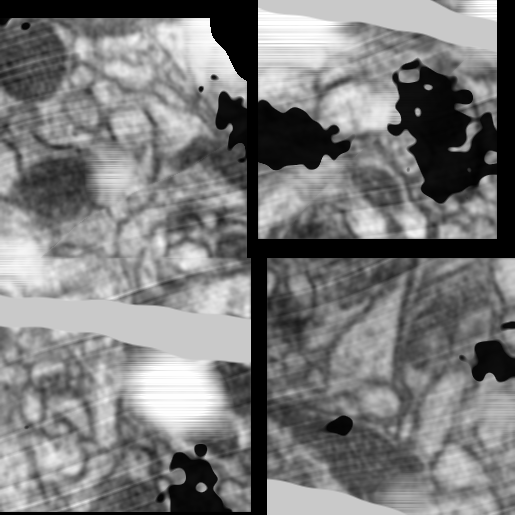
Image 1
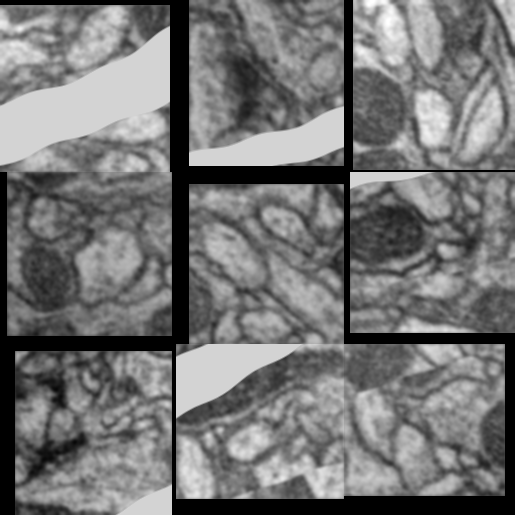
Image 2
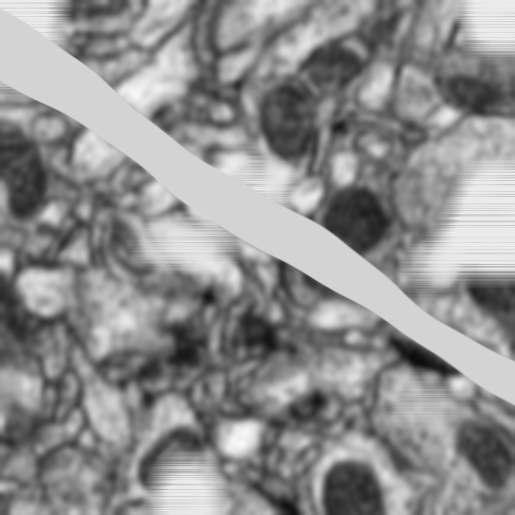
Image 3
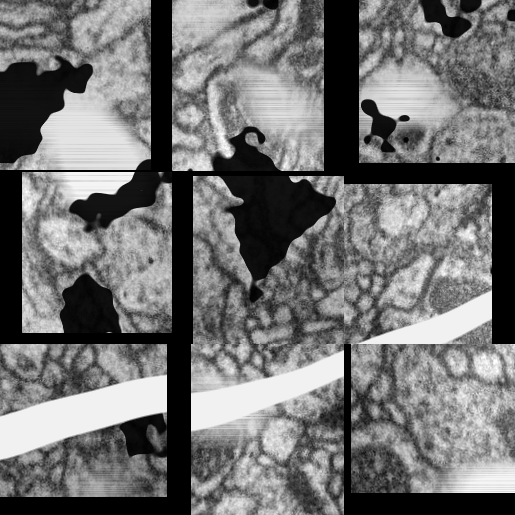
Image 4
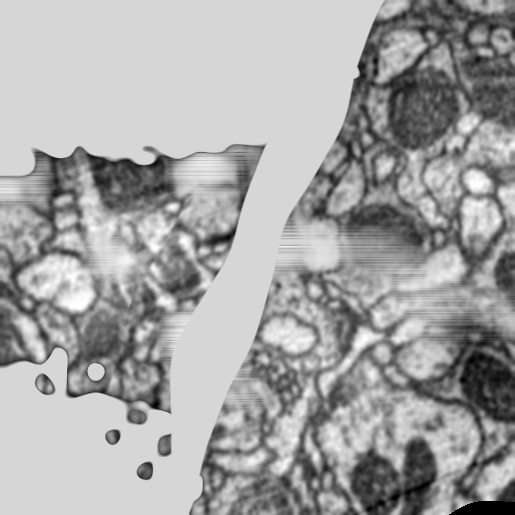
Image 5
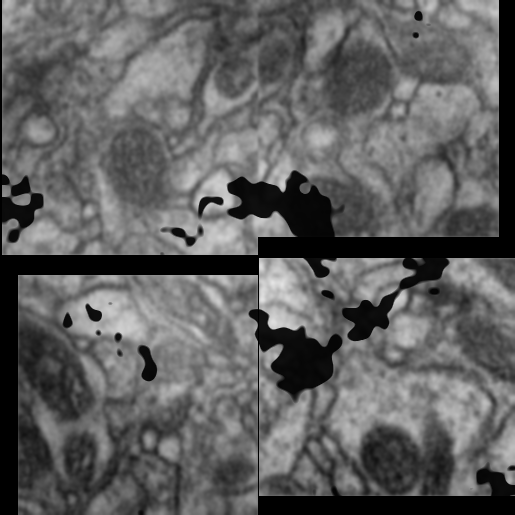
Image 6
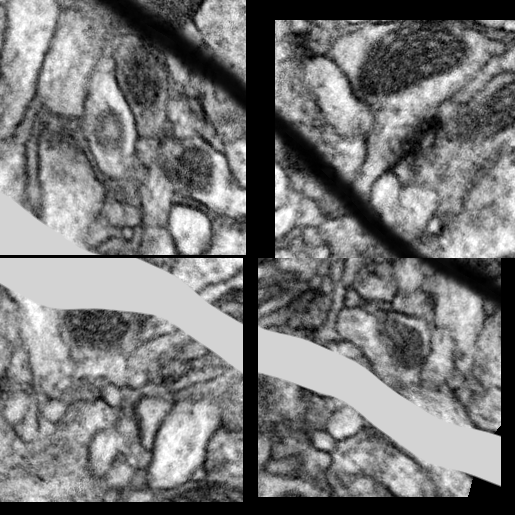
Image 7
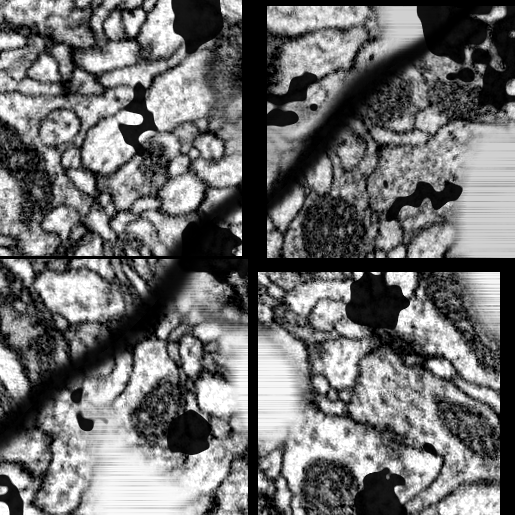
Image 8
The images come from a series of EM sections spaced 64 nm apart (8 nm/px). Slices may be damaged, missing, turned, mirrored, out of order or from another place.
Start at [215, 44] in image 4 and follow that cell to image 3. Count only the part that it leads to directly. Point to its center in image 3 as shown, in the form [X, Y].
[233, 69]

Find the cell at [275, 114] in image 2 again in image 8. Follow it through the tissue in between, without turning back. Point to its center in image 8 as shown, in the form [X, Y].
[349, 480]

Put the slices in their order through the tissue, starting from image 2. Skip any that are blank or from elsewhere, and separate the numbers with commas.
2, 1, 5, 6, 7, 8, 3, 4

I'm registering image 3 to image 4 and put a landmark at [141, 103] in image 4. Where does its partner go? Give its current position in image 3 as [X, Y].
[180, 108]

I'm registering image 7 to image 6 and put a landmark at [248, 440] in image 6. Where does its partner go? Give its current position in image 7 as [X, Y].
[389, 318]

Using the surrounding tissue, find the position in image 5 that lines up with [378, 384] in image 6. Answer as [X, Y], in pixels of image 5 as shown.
[374, 406]

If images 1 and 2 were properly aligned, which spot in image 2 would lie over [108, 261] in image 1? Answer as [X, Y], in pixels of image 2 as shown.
[313, 92]

